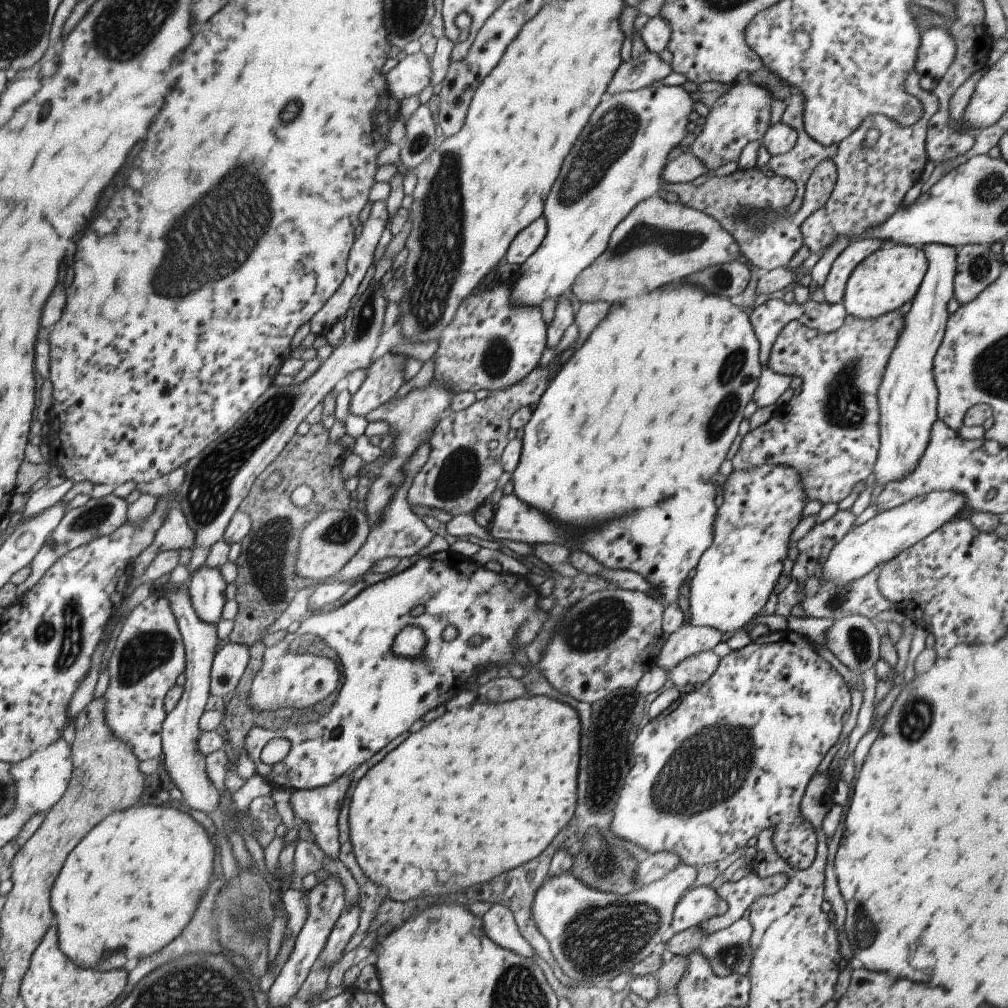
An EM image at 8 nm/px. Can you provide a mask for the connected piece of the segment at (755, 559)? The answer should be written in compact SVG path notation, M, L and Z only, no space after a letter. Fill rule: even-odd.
M766 462L750 470L733 470L723 485L723 504L714 520L714 538L708 550L696 565L696 574L690 582L690 618L688 624L705 625L720 632L738 631L764 608L778 578L783 562L788 558L790 536L802 520L808 496L802 486L802 476L790 466Z

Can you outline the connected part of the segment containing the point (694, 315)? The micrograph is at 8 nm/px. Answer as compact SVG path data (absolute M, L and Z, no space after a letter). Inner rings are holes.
M666 286L652 294L640 294L636 298L625 299L620 306L609 312L606 318L592 330L592 334L586 338L574 354L562 365L556 376L550 381L548 388L533 407L532 416L524 426L523 444L520 460L513 472L514 494L526 502L528 506L534 506L536 510L542 510L550 520L564 524L564 528L572 530L574 534L590 532L606 522L612 522L616 518L622 518L626 514L634 514L640 510L640 494L648 482L652 482L652 494L660 490L660 498L672 498L680 492L684 478L712 478L722 466L726 456L731 450L732 443L738 435L738 427L744 419L744 408L753 400L753 394L758 386L762 370L759 361L759 342L756 338L752 323L745 310L732 304L728 296L708 294L706 290L698 286ZM658 474L666 476L664 482L656 480Z

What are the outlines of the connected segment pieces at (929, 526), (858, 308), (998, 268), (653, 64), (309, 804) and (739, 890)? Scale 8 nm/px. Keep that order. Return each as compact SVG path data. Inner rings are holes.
M936 490L918 498L912 498L900 506L876 514L865 523L854 527L830 552L820 567L822 586L846 586L852 580L866 576L876 566L884 565L908 550L947 522L957 520L958 514L966 508L966 498L960 492Z
M889 244L867 256L848 277L843 303L847 314L855 319L875 319L905 309L913 300L926 271L928 260L922 249L911 245Z
M969 244L958 248L953 294L960 305L972 302L1000 276L1004 264L996 259L990 247L989 244Z
M647 50L642 56L630 59L630 62L621 61L607 92L616 94L657 85L672 71L671 63L662 61L659 55Z
M347 773L330 782L328 786L320 786L320 788L312 788L312 790L302 788L291 788L290 804L292 805L294 815L298 821L304 821L314 836L311 840L317 845L315 846L315 854L319 857L328 856L328 858L339 858L339 830L338 815L344 800L350 794L350 784L352 784L352 774Z
M754 869L750 874L746 874L740 880L732 882L731 880L719 886L718 896L728 902L728 910L722 916L715 916L699 924L700 928L706 934L714 934L722 928L732 926L734 922L744 916L747 908L758 898L774 894L782 890L787 883L787 876L776 874L766 878L760 878Z

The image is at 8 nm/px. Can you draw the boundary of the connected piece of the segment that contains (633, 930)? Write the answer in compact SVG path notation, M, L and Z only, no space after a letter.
M680 863L668 876L638 887L628 894L619 895L590 888L574 878L570 871L564 872L560 876L547 877L544 884L536 890L532 900L532 918L540 934L547 940L556 964L570 980L608 986L618 974L629 974L638 961L652 955L667 942L671 934L673 907L694 884L696 875L694 865Z

